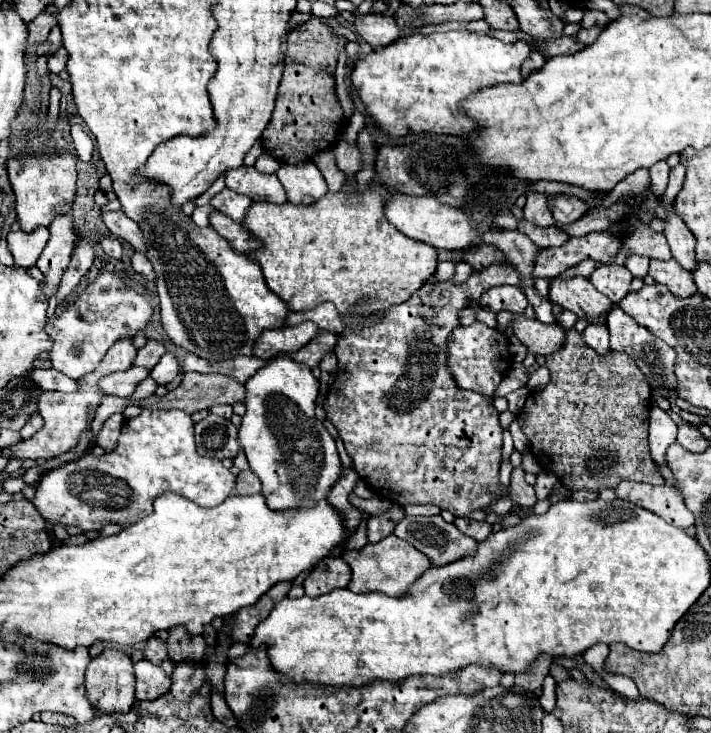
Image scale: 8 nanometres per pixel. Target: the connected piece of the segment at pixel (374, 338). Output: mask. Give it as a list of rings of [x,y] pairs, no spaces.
[[[501,263],[473,273],[463,285],[455,285],[453,281],[427,281],[405,303],[377,313],[381,319],[361,331],[351,329],[357,327],[361,317],[369,315],[343,315],[345,333],[339,337],[335,347],[339,361],[337,379],[329,389],[323,409],[343,439],[345,451],[353,459],[359,477],[391,503],[429,503],[451,511],[455,517],[467,517],[469,513],[485,509],[507,495],[499,485],[503,429],[499,425],[499,413],[493,407],[493,397],[459,389],[447,367],[447,337],[459,325],[459,311],[469,299],[479,301],[481,293],[493,285],[519,285],[519,273]]]

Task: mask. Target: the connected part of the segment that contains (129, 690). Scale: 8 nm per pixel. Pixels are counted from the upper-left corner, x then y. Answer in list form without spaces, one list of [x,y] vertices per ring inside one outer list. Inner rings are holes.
[[[105,649],[99,657],[95,657],[85,673],[85,697],[89,703],[103,715],[113,713],[129,713],[135,701],[135,675],[133,661],[123,651]]]

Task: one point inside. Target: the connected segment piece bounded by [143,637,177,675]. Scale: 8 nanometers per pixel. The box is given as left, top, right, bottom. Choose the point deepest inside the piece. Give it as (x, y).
(155, 651)

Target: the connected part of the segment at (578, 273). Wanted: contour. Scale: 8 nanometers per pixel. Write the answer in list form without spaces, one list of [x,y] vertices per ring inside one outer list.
[[[581,261],[579,265],[563,271],[559,277],[589,277],[595,267],[599,267],[599,265],[597,263],[591,263],[591,261]]]

